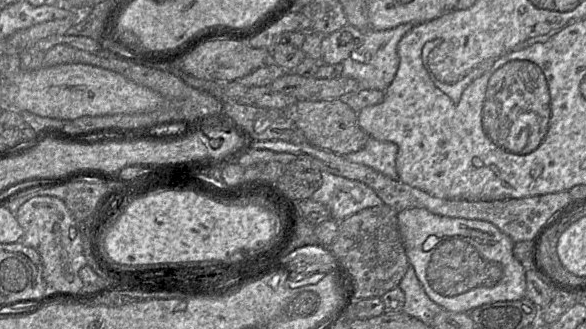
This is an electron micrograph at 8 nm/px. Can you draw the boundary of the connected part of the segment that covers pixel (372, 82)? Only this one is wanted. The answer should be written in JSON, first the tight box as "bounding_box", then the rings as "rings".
{"bounding_box":[341,23,417,91],"rings":[[[405,23],[387,30],[370,28],[365,31],[363,44],[342,61],[343,72],[341,76],[357,80],[360,84],[360,90],[377,89],[385,91],[392,83],[399,67],[398,43],[415,25],[417,24]]]}

